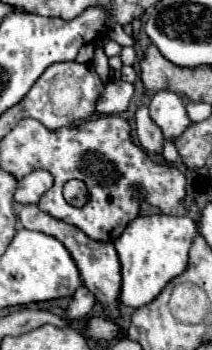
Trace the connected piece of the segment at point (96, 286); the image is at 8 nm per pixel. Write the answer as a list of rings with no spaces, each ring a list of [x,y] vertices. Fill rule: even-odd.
[[[22,206],[18,210],[18,220],[22,222],[22,226],[26,230],[36,230],[36,232],[44,232],[48,236],[54,236],[56,240],[60,240],[66,250],[70,252],[70,256],[74,258],[76,266],[78,266],[78,272],[80,272],[80,278],[84,282],[84,286],[104,304],[106,308],[106,314],[112,314],[112,316],[118,316],[118,290],[120,290],[120,262],[118,262],[118,254],[114,250],[114,244],[112,242],[96,242],[96,240],[90,240],[82,230],[78,230],[76,226],[72,224],[66,224],[62,220],[56,220],[44,212],[38,210],[38,206]]]

